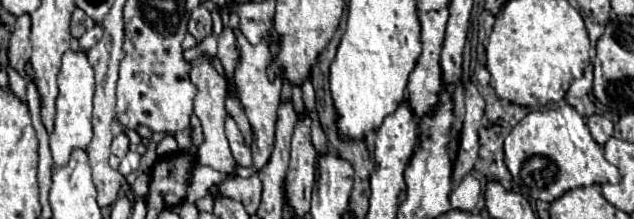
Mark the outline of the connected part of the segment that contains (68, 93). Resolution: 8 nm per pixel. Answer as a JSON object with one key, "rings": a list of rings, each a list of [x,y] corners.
{"rings":[[[66,51],[62,57],[62,69],[58,75],[60,95],[56,99],[56,121],[50,135],[50,151],[56,167],[64,167],[70,161],[74,147],[86,149],[92,139],[92,97],[94,97],[94,71],[86,59],[86,53]]]}

